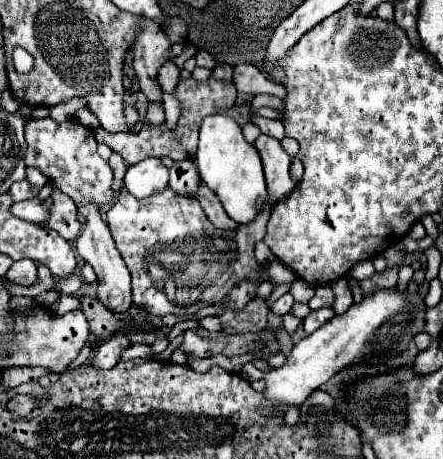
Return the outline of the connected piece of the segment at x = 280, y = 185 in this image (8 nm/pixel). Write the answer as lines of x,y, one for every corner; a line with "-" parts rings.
260,135
254,141
254,147
258,149
264,165
264,175
268,183
268,193
272,205
280,199
284,199
296,185
296,181
290,177
290,157
280,145
278,139
270,135

